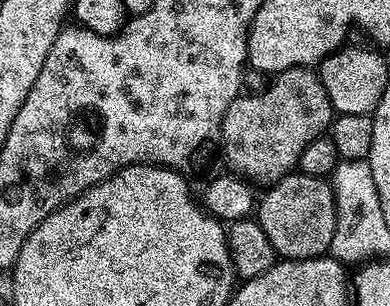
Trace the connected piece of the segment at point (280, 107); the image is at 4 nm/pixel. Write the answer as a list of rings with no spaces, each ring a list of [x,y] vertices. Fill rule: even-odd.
[[[290,68],[269,82],[272,83],[265,90],[257,94],[244,92],[232,101],[224,113],[219,140],[222,158],[224,154],[225,160],[233,166],[231,169],[249,183],[261,182],[264,188],[299,167],[302,152],[306,152],[314,140],[329,133],[334,117],[330,96],[326,96],[326,88],[315,69]]]

